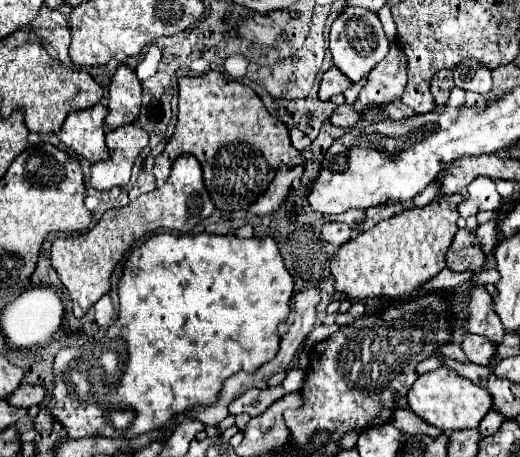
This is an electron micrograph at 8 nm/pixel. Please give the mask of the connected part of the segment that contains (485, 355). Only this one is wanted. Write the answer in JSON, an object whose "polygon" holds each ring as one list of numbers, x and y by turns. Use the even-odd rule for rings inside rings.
{"polygon":[[465,336,461,342,463,354,467,356,469,362,479,364,479,366,487,366,495,354,497,344,493,344,491,340,483,338,483,336]]}

